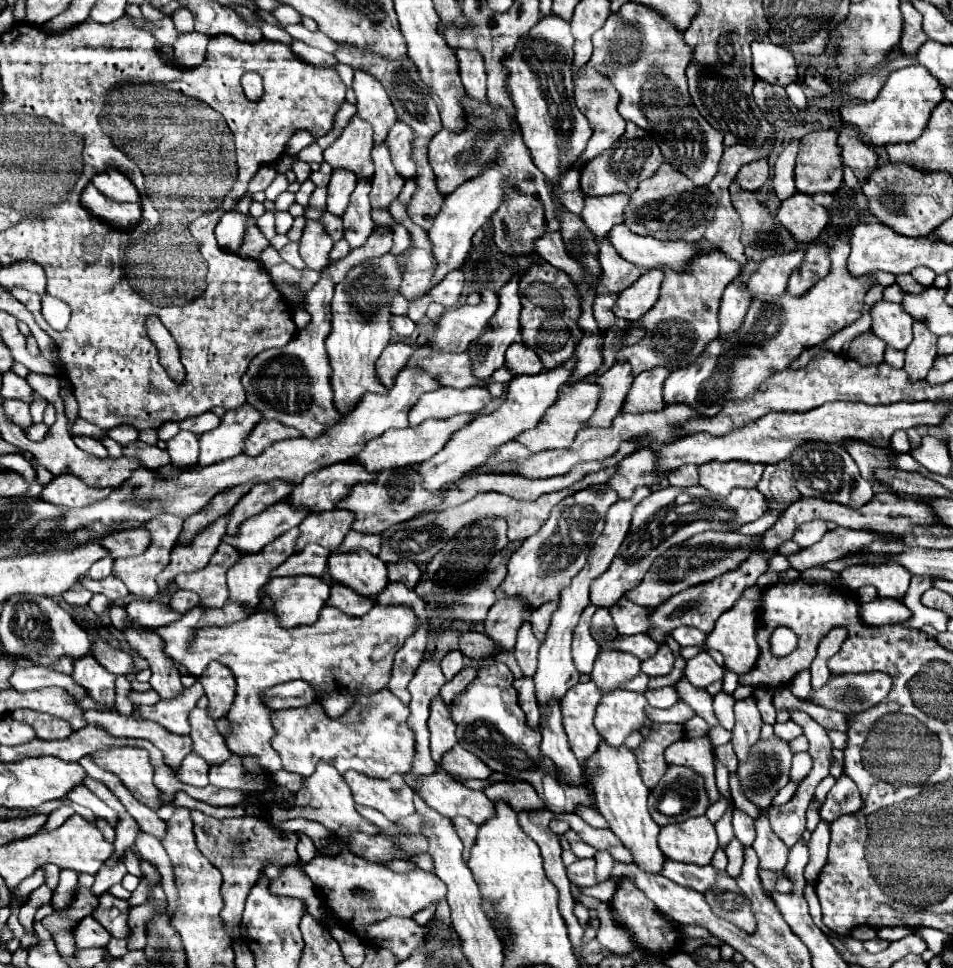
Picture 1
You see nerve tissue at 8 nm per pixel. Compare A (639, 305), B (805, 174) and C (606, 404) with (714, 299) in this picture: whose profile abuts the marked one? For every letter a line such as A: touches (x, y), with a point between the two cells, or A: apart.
A: touches (646, 313)
B: apart
C: touches (629, 365)

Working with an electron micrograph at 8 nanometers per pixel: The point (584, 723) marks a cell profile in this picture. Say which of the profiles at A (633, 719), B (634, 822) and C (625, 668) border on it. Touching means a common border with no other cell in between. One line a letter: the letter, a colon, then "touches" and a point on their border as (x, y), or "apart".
A: touches (594, 717)
B: touches (593, 752)
C: touches (597, 685)

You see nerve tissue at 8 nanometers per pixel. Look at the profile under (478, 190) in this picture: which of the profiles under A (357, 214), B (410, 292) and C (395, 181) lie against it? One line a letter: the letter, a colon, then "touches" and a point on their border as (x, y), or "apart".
A: apart
B: touches (432, 256)
C: apart

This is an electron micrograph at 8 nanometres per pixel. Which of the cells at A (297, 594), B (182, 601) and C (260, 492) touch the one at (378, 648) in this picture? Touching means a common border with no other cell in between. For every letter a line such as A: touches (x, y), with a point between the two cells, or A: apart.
A: touches (294, 626)
B: touches (191, 608)
C: apart

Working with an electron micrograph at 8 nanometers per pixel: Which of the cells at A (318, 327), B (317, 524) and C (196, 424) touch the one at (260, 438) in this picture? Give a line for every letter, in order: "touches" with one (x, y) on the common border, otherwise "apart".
A: touches (284, 424)
B: apart
C: apart

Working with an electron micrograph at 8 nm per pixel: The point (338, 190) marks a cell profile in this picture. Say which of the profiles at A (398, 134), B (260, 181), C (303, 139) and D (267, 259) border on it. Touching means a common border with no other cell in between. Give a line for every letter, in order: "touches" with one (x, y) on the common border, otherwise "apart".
A: apart
B: apart
C: apart
D: apart

